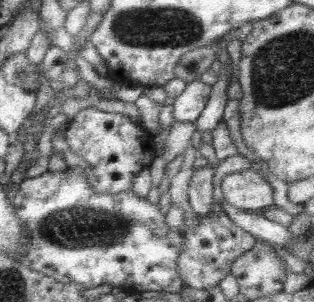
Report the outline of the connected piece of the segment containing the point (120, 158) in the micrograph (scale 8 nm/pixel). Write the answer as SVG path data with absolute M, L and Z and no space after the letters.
M99 107L87 108L78 113L71 121L66 140L72 151L91 167L82 172L92 182L93 190L103 194L133 191L138 174L152 166L157 158L156 134L126 114L108 112Z

